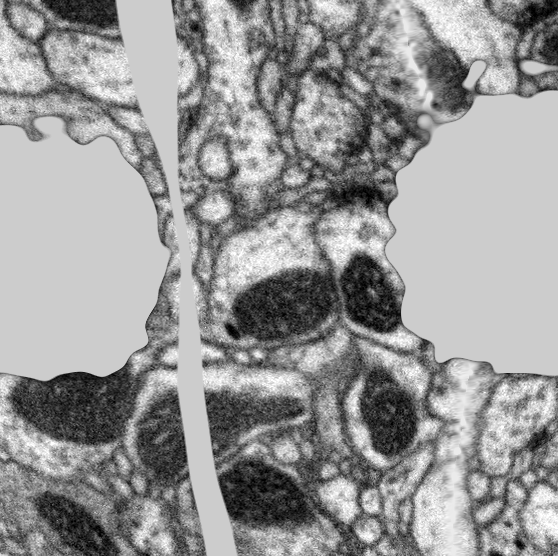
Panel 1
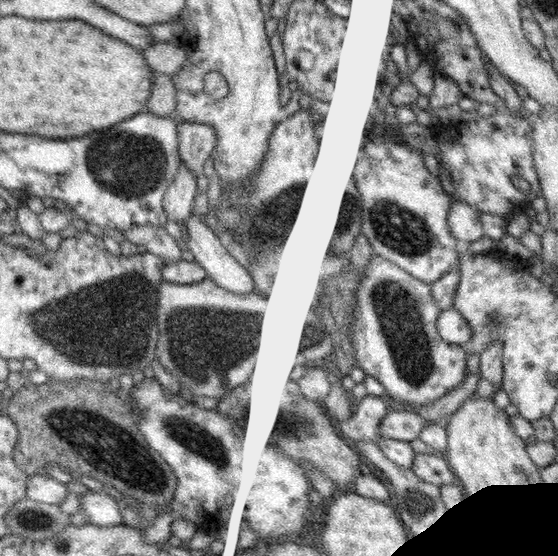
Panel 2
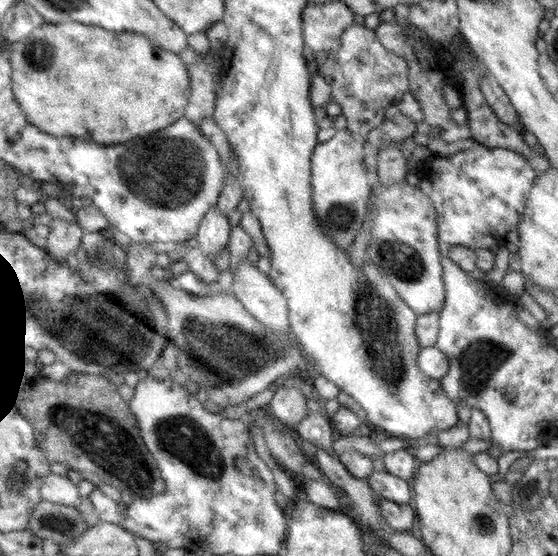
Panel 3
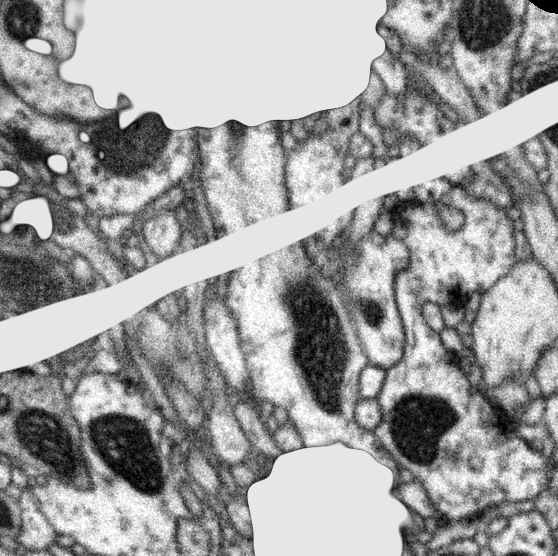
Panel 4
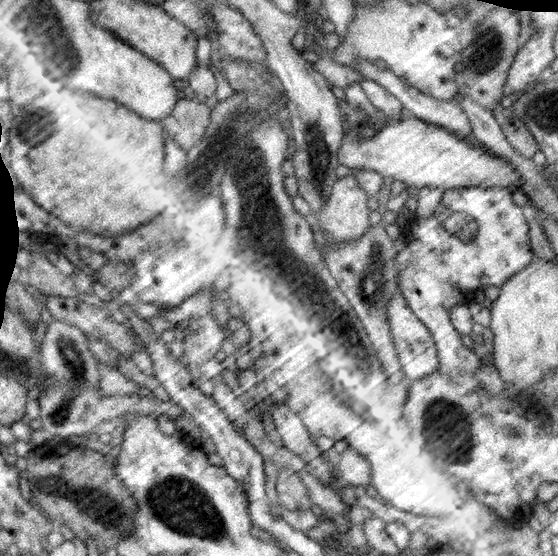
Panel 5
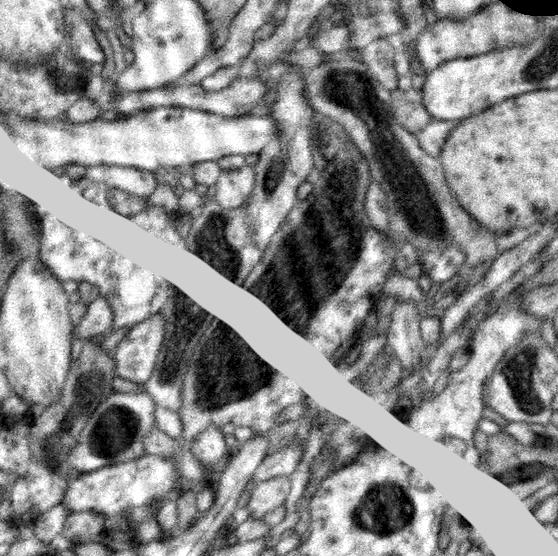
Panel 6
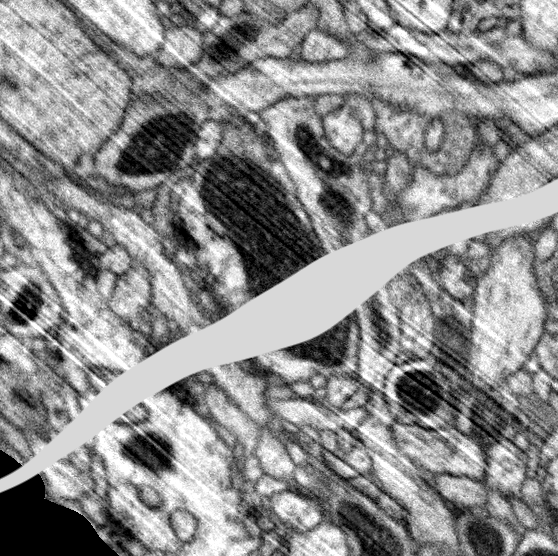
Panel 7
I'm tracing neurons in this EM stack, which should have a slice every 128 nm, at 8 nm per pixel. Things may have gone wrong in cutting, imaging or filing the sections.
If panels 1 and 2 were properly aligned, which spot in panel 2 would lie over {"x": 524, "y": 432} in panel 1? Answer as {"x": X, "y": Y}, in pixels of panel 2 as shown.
{"x": 553, "y": 372}

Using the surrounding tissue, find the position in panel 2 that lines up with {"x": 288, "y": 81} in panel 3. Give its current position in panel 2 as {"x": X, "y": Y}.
{"x": 250, "y": 62}

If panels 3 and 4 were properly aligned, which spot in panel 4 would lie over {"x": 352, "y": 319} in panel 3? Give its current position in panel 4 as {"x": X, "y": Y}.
{"x": 306, "y": 352}

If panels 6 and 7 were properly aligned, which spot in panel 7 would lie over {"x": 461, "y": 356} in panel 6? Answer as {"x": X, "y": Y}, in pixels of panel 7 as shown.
{"x": 95, "y": 277}

